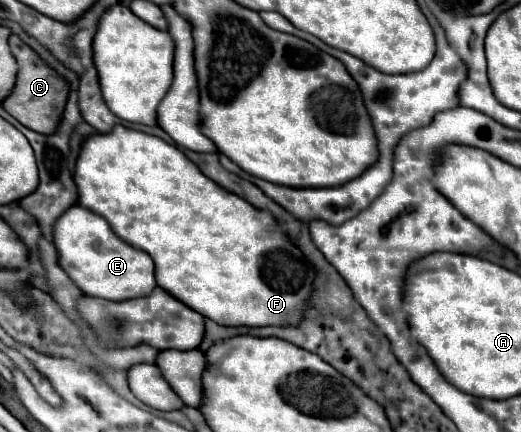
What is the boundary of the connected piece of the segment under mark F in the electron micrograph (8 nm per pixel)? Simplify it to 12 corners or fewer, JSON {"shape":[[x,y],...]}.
{"shape":[[126,127],[78,203],[226,327],[302,323],[314,267],[270,211]]}

